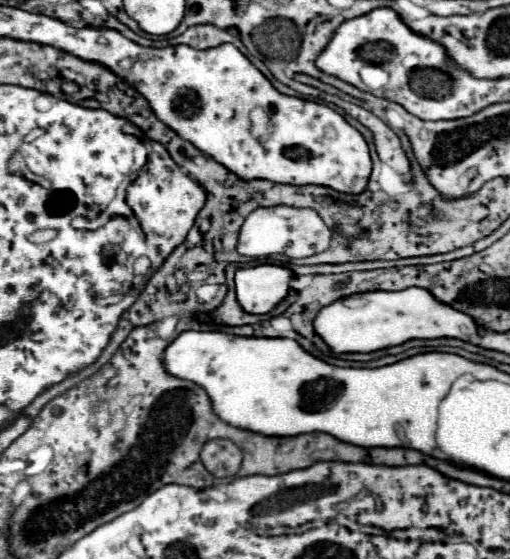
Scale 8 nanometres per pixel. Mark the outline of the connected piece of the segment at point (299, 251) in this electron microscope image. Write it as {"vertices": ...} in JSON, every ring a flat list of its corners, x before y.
{"vertices":[[291,206,257,208,245,218,239,236,239,254,251,258,271,256,271,254,305,258,305,256,325,252,329,246,331,246,331,230,325,226,321,216,311,208,291,208]]}

